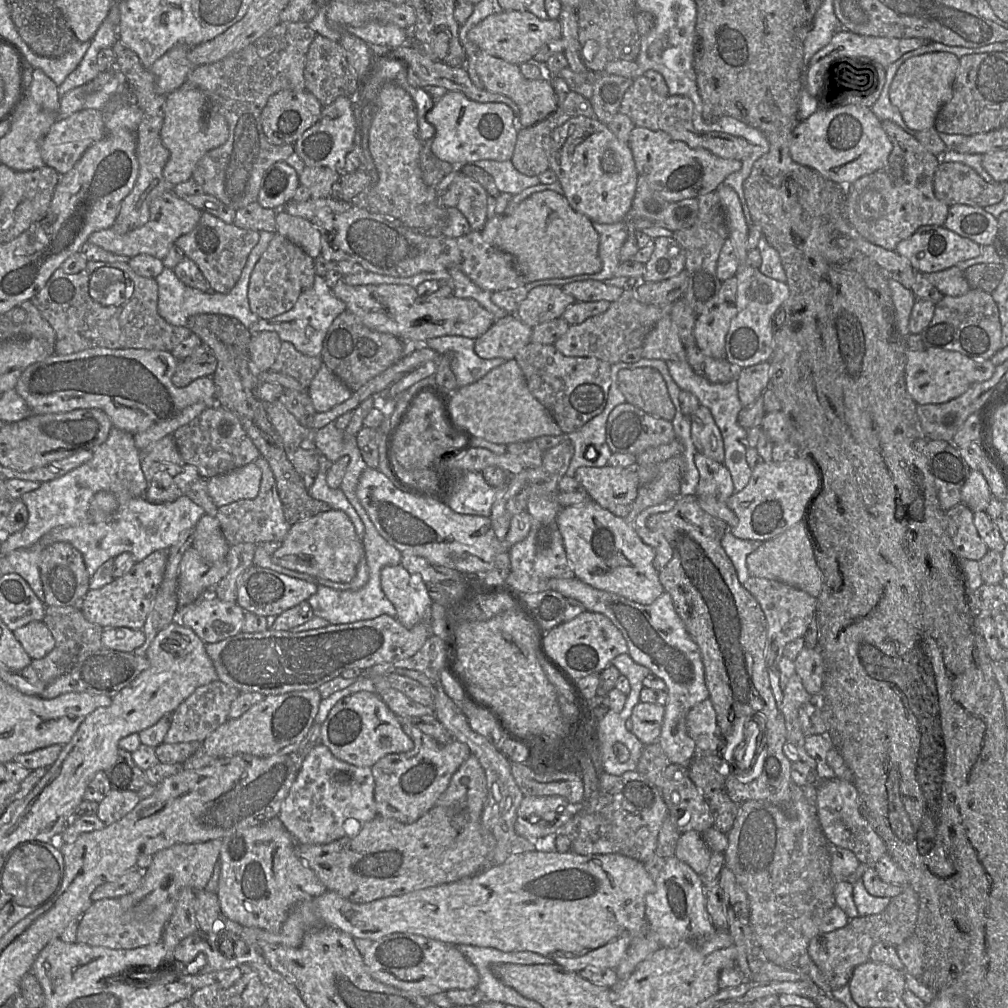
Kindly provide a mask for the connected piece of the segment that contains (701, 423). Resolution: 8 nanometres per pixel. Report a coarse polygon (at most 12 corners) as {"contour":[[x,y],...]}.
{"contour":[[711,411],[689,417],[698,453],[724,462],[724,443]]}

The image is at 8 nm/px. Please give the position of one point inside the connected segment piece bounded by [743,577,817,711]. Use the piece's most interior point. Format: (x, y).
(788, 610)

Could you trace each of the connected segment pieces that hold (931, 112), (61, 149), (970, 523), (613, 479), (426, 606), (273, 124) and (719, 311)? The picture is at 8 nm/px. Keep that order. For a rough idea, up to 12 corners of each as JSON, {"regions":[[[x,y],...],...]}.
{"regions":[[[954,54],[912,57],[889,97],[910,129],[934,128],[952,98]],[[101,110],[58,119],[44,137],[44,164],[61,176],[105,135]],[[960,503],[946,511],[955,558],[980,561],[988,551],[974,511]],[[583,466],[574,477],[604,509],[632,505],[635,468]],[[385,566],[381,588],[408,629],[431,623],[430,598],[419,574]],[[307,90],[268,98],[260,122],[271,144],[294,144],[322,107]],[[735,304],[697,316],[695,344],[704,354],[725,357]]]}

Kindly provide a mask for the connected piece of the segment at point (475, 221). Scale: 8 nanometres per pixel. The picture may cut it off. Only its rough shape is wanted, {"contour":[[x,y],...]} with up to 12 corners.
{"contour":[[460,172],[449,189],[472,230],[487,222],[488,192]]}

